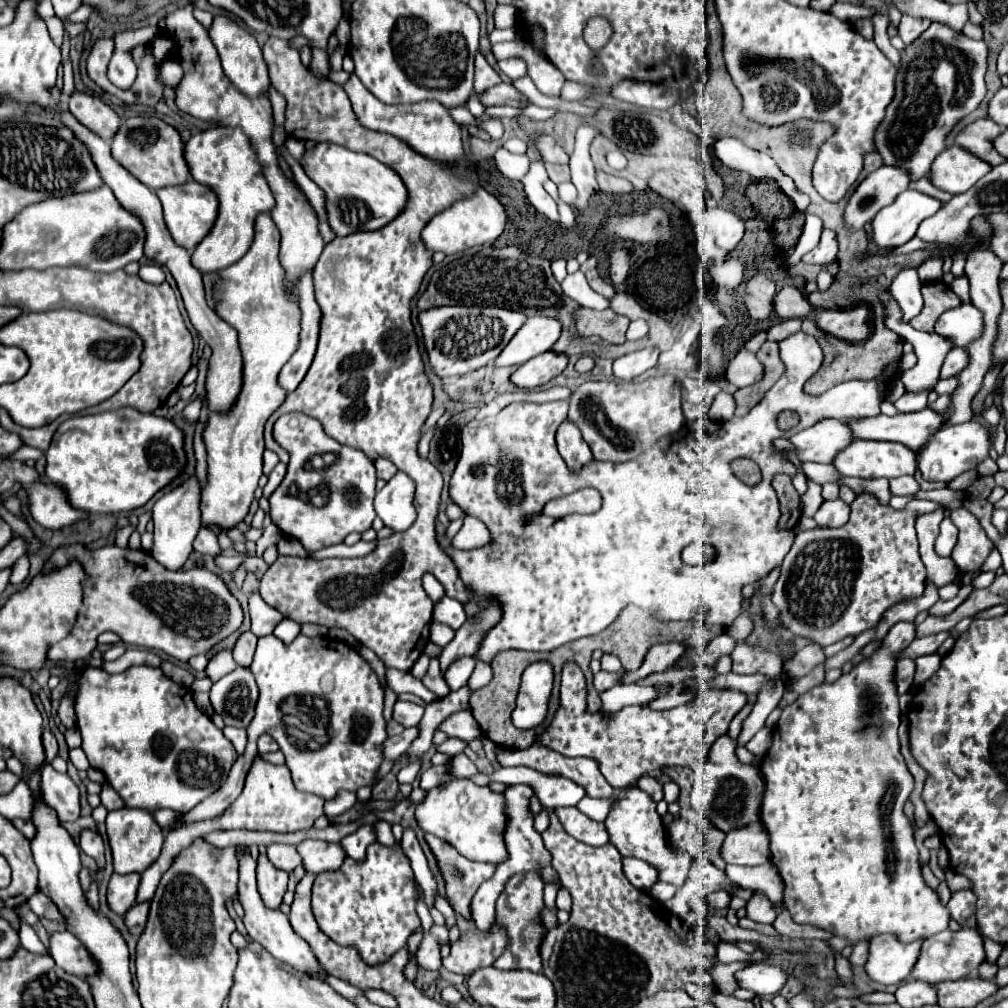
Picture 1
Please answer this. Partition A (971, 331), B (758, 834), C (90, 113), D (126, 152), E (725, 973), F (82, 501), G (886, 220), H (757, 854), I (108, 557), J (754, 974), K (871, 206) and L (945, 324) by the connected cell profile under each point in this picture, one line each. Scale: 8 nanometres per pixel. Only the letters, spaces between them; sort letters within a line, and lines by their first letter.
A L
B H
C
D
E
F
G
I
J
K

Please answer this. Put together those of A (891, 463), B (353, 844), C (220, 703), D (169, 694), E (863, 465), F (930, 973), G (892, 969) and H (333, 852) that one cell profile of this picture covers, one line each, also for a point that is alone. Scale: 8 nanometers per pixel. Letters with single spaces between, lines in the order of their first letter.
A E
B
C
D
F
G
H

